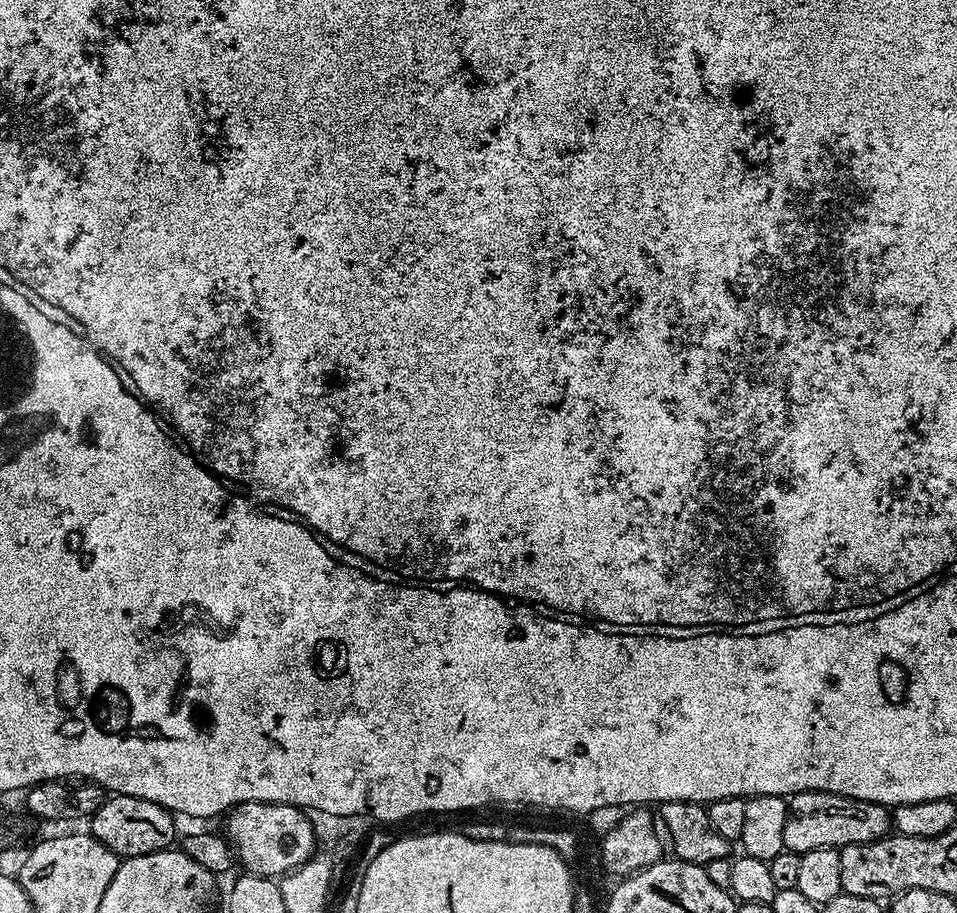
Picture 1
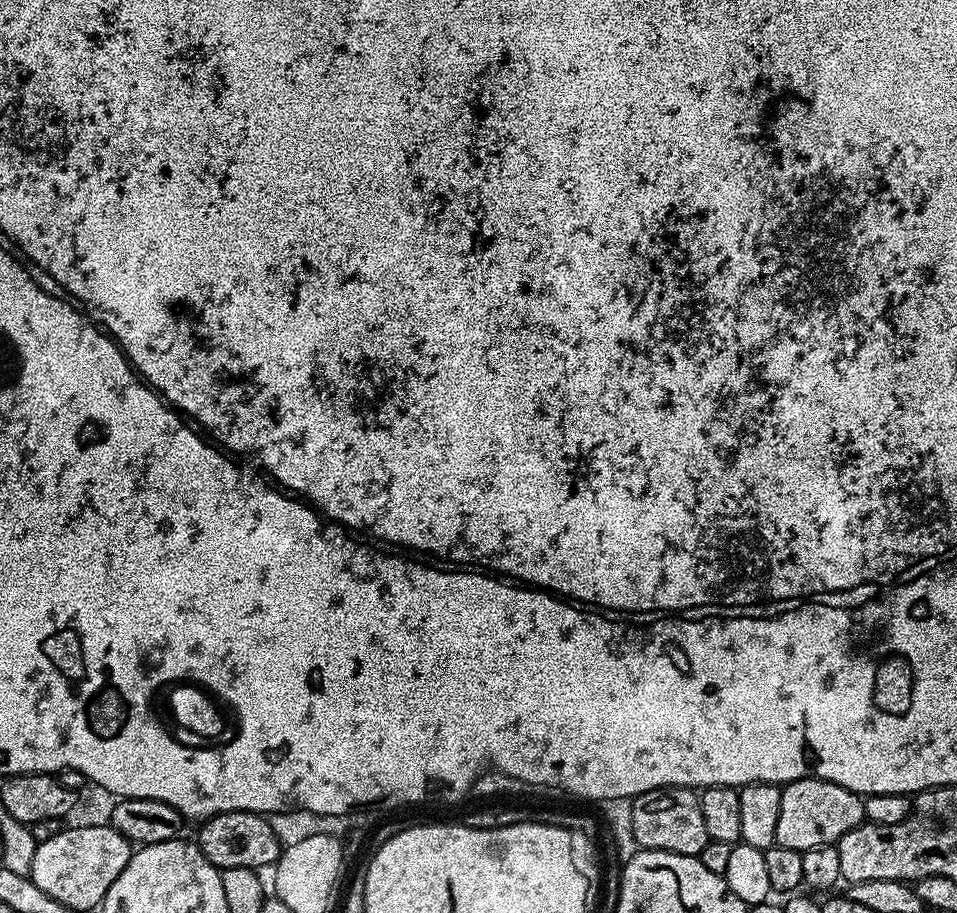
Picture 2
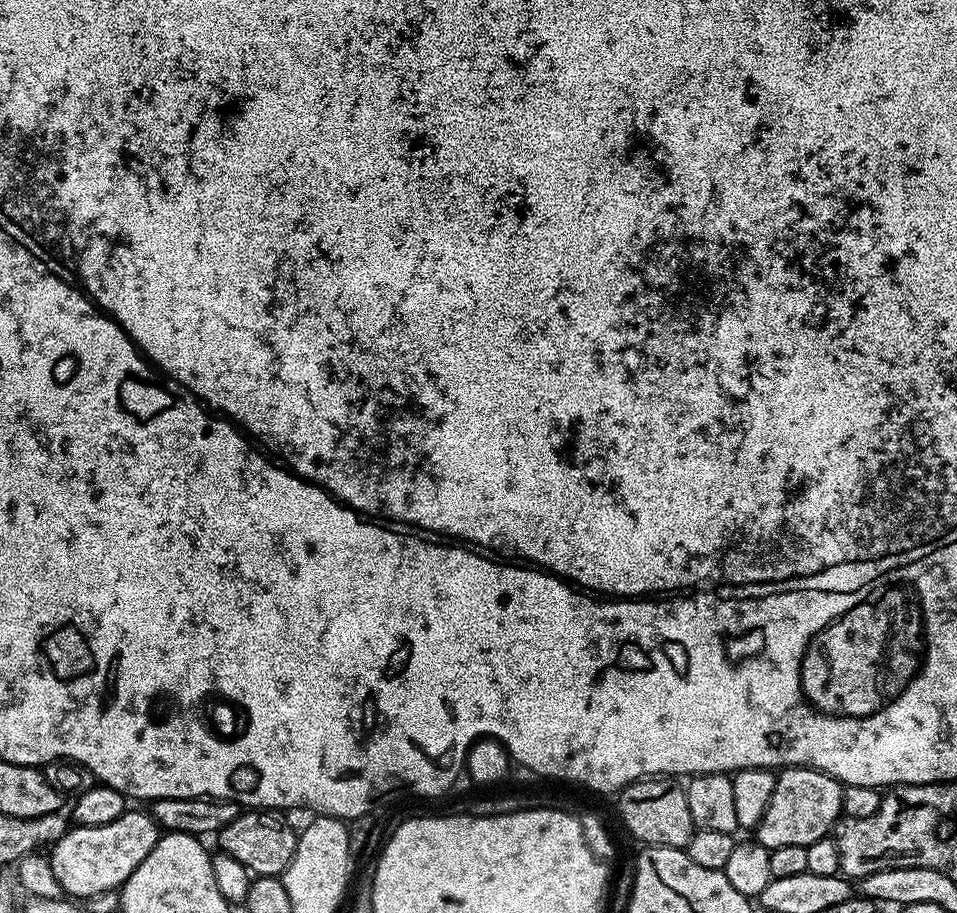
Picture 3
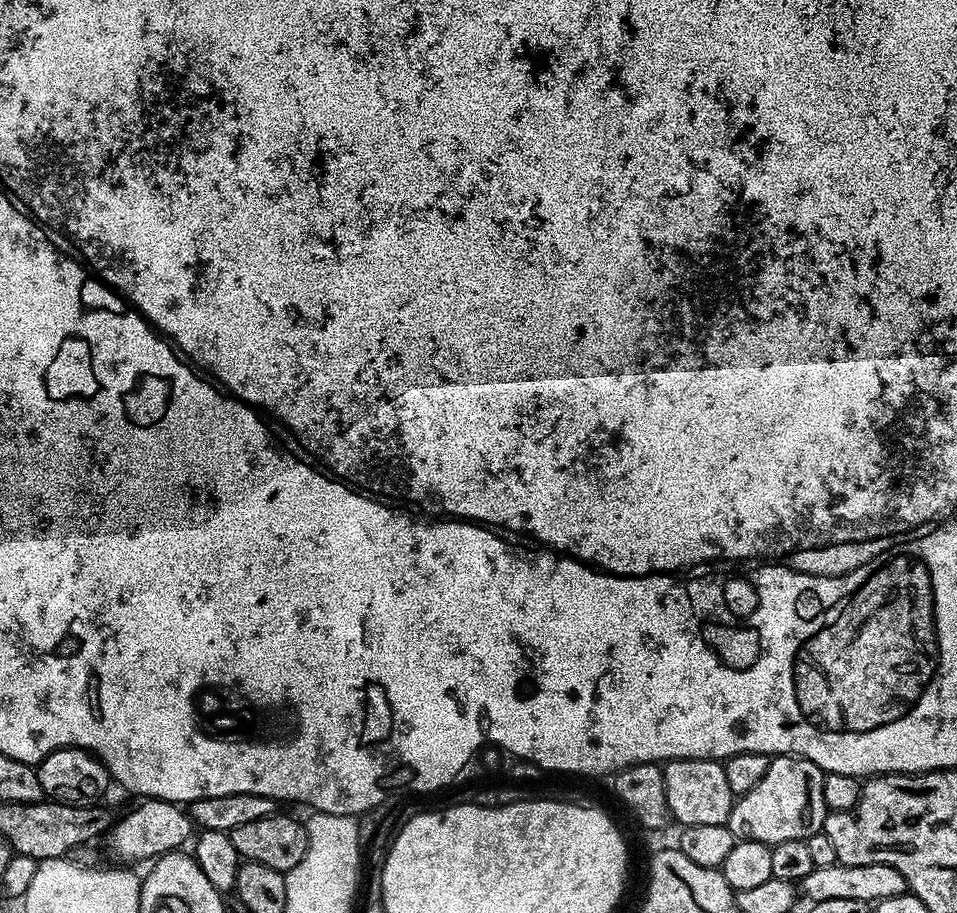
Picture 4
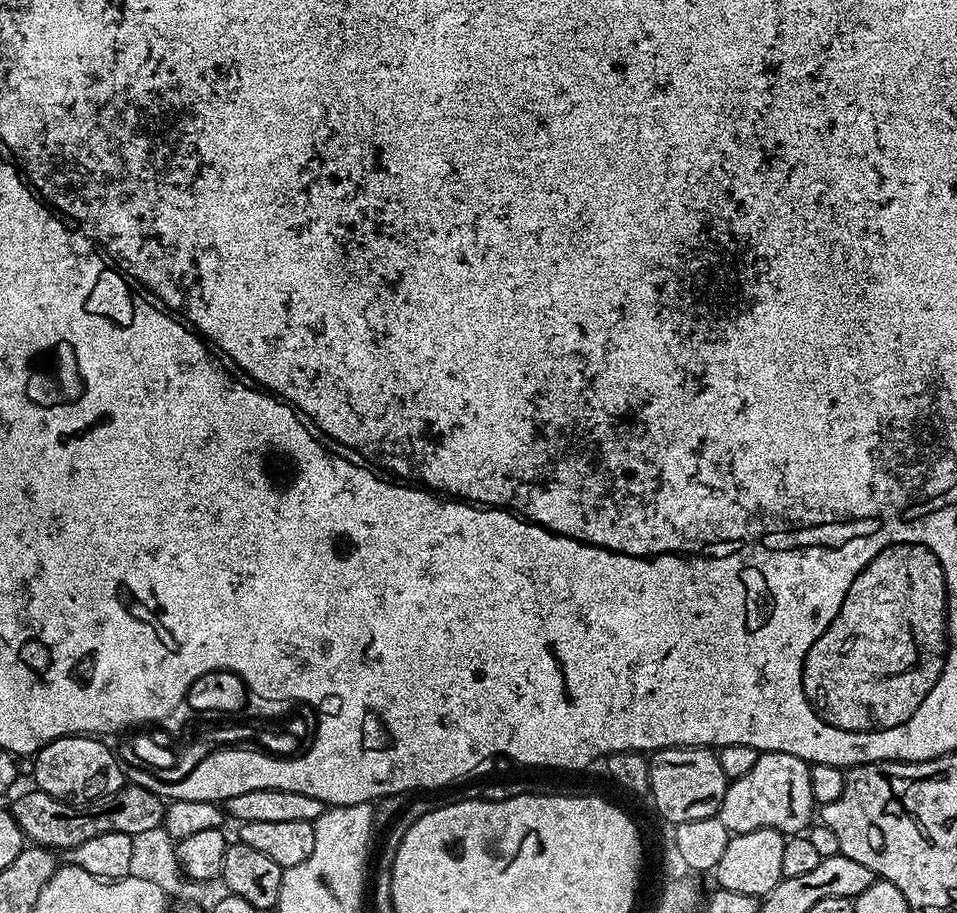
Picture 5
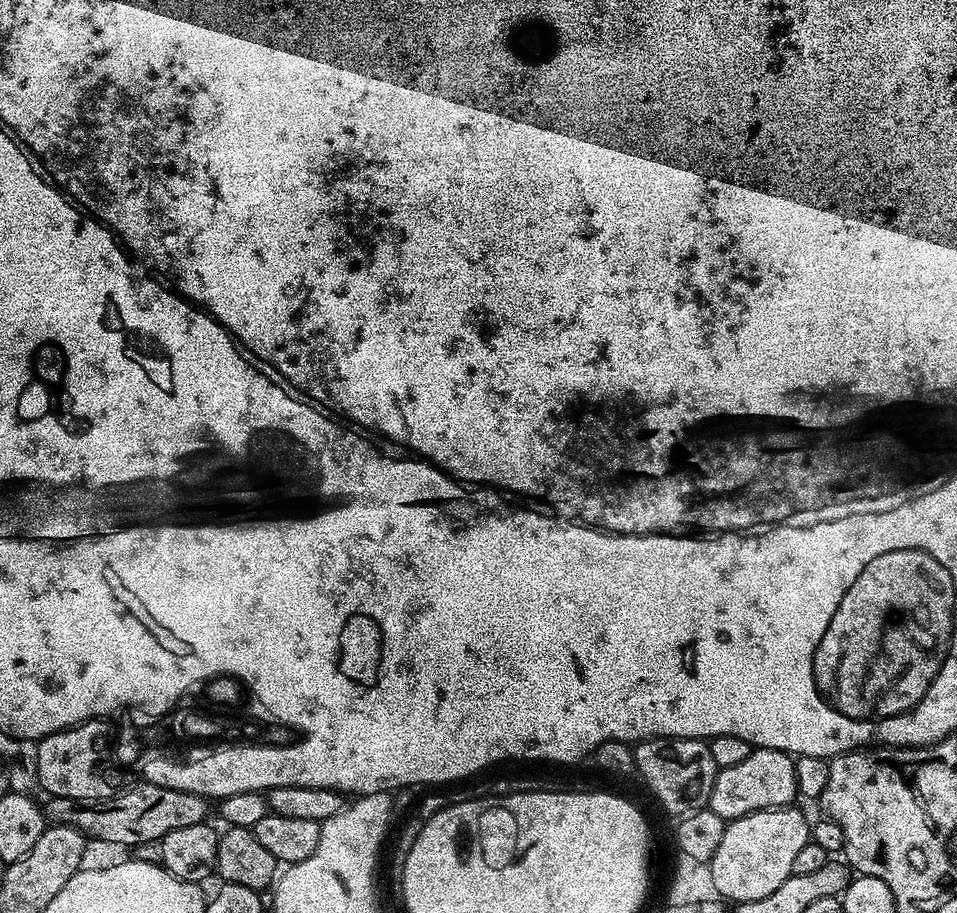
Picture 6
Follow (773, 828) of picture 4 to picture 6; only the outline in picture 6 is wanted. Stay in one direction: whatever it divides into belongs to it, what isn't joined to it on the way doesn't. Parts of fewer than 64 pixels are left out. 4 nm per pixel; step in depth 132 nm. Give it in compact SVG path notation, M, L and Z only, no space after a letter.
M756 748L744 761L738 762L738 766L726 766L717 771L707 807L727 822L767 808L789 807L797 796L795 759L773 748Z

